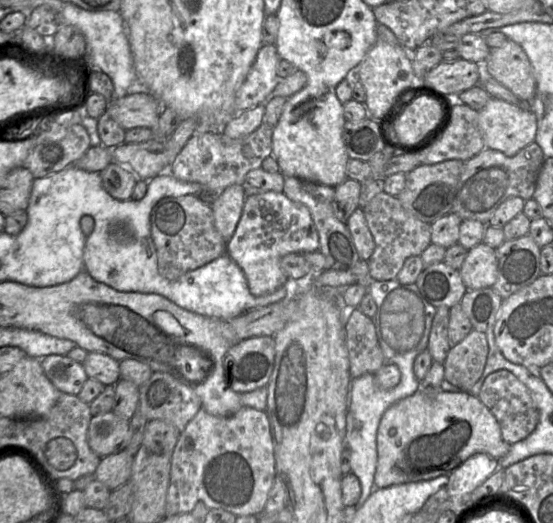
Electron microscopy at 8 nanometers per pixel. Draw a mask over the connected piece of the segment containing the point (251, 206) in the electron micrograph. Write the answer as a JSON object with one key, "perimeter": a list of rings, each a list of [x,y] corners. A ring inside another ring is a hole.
{"perimeter":[[[265,192],[247,196],[237,228],[227,243],[227,255],[244,272],[249,291],[256,297],[273,293],[284,286],[289,278],[281,267],[281,259],[287,254],[319,251],[319,236],[309,209],[289,199],[283,192]]]}

